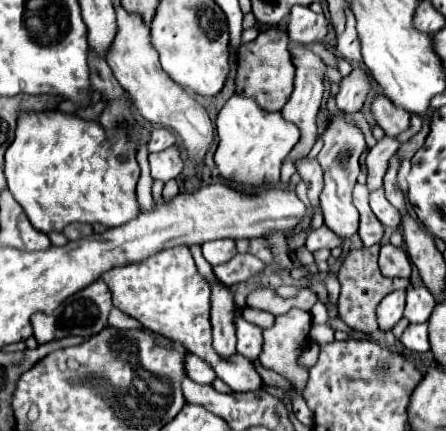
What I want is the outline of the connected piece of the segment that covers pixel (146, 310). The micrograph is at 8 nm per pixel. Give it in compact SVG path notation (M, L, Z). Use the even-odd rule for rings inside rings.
M186 246L168 248L148 260L126 264L120 268L112 268L102 274L102 280L112 292L114 306L122 310L126 316L136 318L144 328L150 328L164 338L176 340L188 348L188 352L206 360L220 380L224 380L234 392L248 392L262 388L262 378L256 372L256 366L234 354L228 360L222 360L212 348L212 328L210 328L210 288L208 282L198 274L192 252Z

